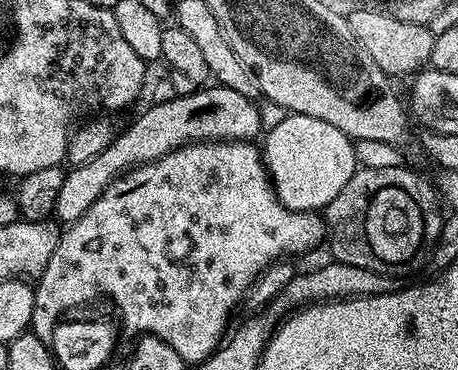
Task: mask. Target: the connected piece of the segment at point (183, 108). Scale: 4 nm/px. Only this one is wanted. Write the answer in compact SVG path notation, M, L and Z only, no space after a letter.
M224 85L197 89L190 95L177 96L170 102L153 103L121 135L115 135L106 150L86 164L73 167L64 177L58 194L55 217L69 224L90 208L119 175L162 157L191 142L222 142L255 139L262 125L257 103L249 96L238 94Z

